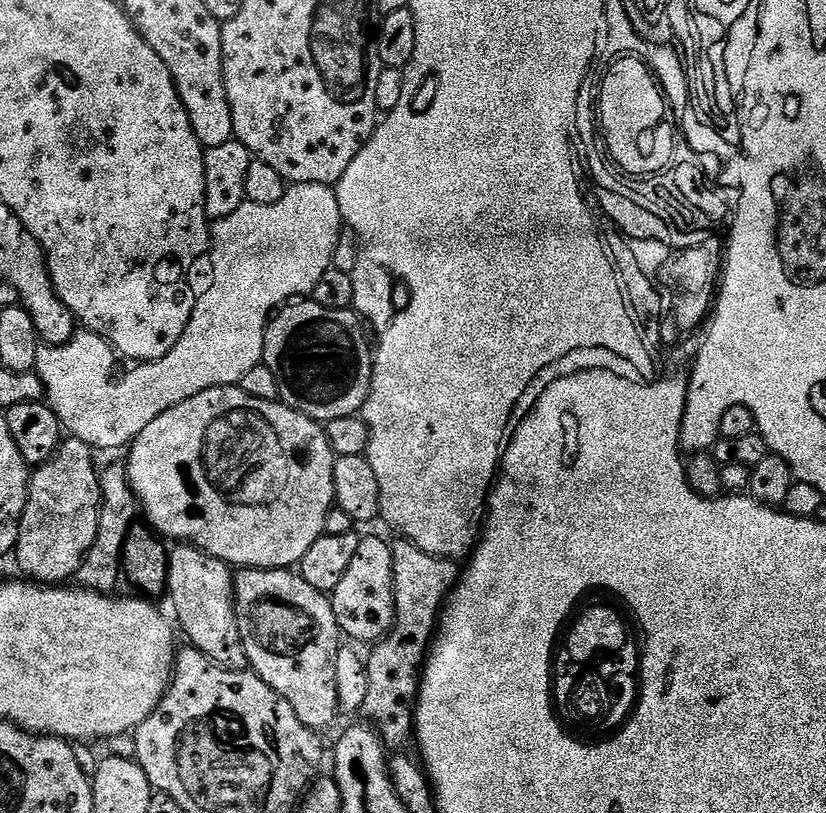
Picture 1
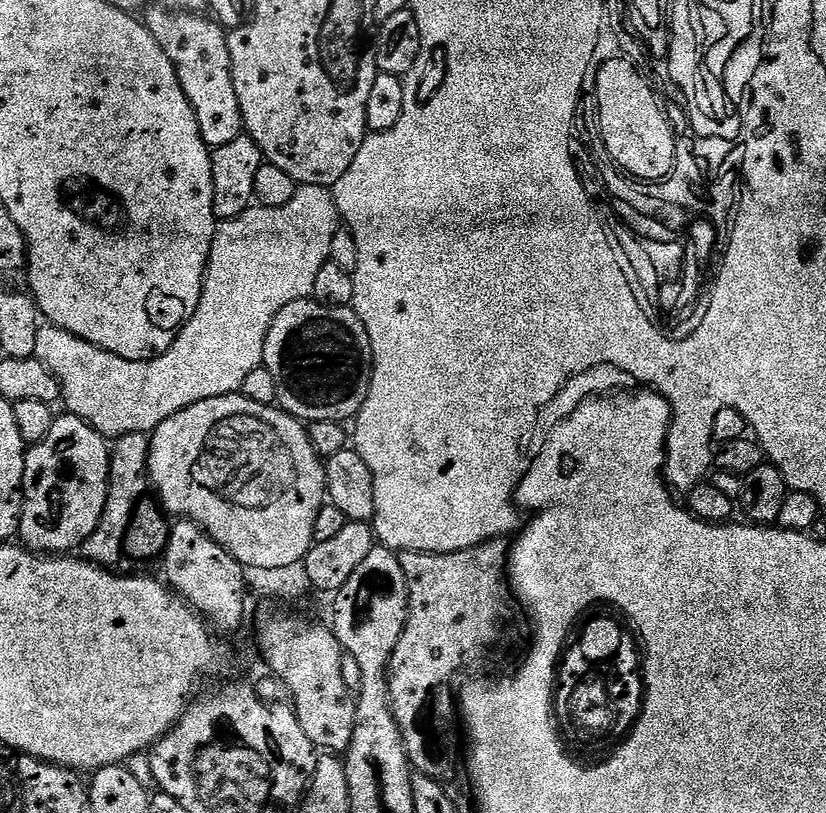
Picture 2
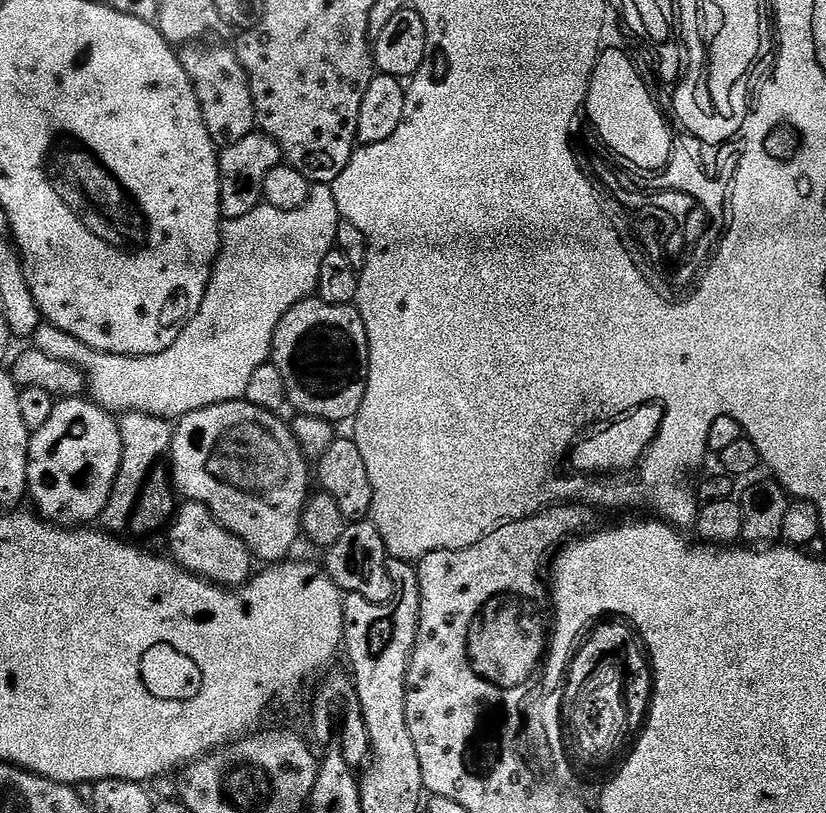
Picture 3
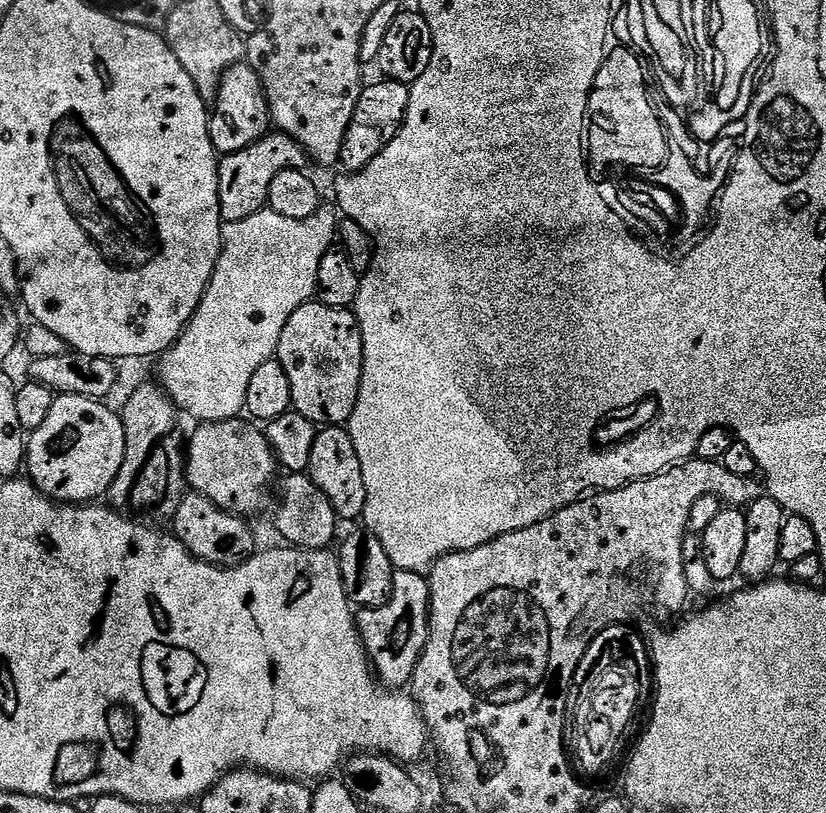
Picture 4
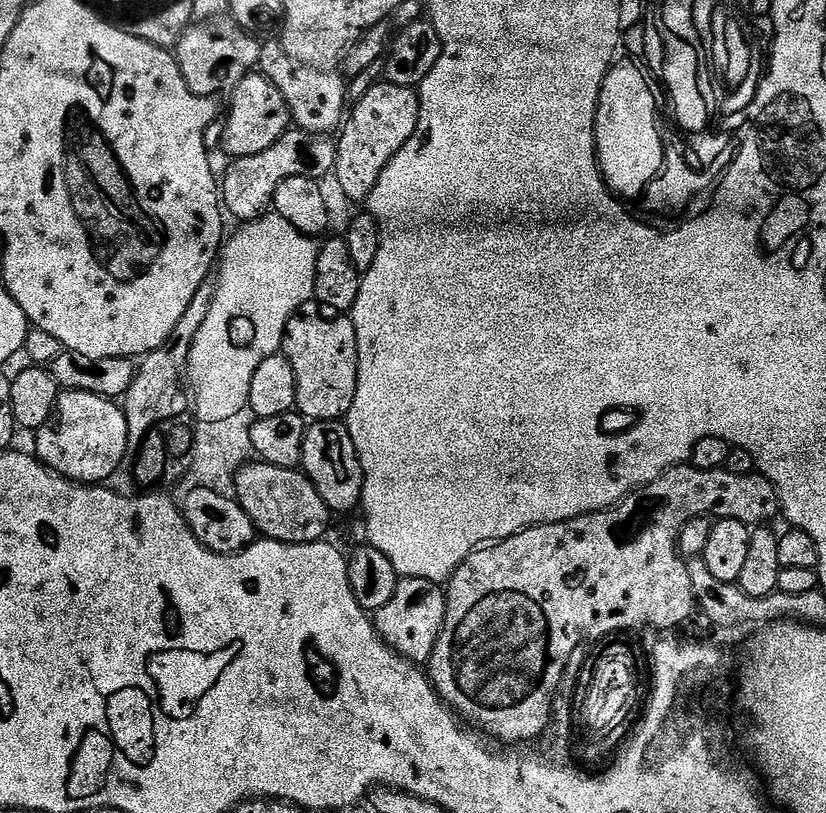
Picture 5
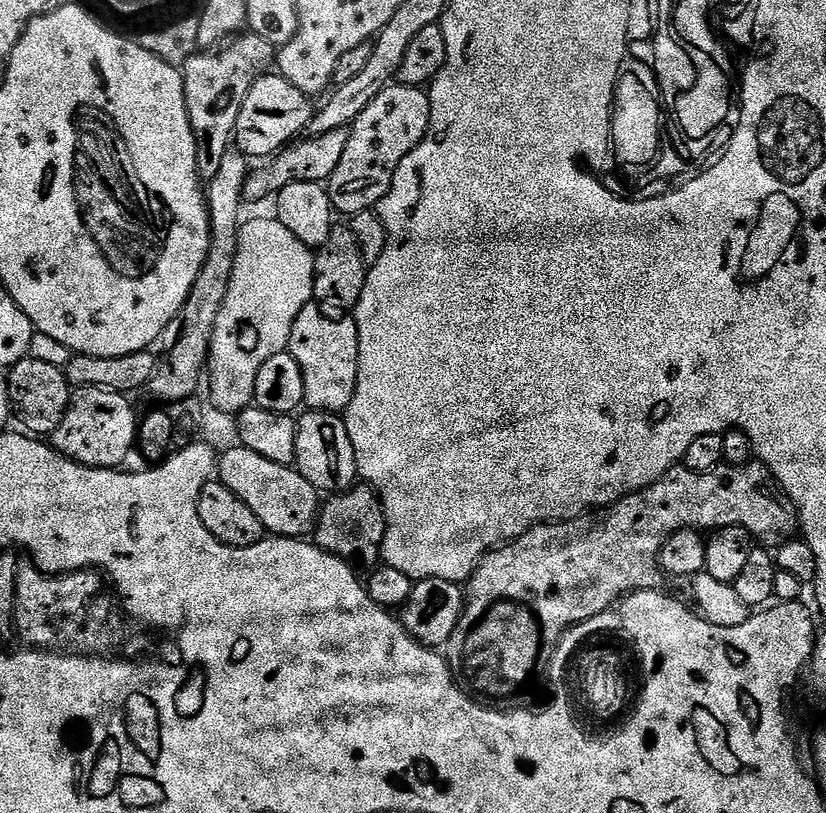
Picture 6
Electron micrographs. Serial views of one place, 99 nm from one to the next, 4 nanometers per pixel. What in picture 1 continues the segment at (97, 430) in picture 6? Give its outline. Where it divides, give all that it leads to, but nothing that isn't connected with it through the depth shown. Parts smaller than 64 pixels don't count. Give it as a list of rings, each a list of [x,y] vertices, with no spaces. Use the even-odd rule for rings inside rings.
[[[68,438],[61,443],[55,456],[39,465],[31,473],[28,481],[28,501],[26,510],[20,519],[20,533],[16,539],[14,557],[29,581],[49,586],[60,586],[79,573],[84,556],[90,550],[98,534],[100,517],[100,472],[92,461],[93,449],[75,438]]]

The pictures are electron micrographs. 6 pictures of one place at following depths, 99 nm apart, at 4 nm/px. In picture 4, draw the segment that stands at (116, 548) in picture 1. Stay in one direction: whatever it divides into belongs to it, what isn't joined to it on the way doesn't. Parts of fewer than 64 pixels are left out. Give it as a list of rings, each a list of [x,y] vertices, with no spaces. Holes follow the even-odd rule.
[[[152,382],[138,385],[129,394],[124,409],[119,409],[118,415],[126,434],[126,454],[122,458],[122,466],[118,469],[118,478],[114,478],[106,500],[111,507],[120,510],[128,504],[130,494],[134,490],[134,482],[138,478],[138,470],[146,466],[146,458],[150,458],[152,451],[161,447],[164,439],[175,430],[178,409],[159,383]]]

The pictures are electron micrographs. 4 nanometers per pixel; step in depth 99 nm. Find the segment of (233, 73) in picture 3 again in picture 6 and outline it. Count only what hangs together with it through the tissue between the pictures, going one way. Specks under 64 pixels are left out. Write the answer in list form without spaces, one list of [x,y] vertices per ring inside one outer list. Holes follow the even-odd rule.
[[[279,74],[259,76],[254,86],[250,86],[240,107],[234,137],[235,147],[249,158],[255,156],[271,158],[287,144],[293,143],[307,129],[313,115],[313,97],[298,90],[298,86],[291,84],[285,76]]]

